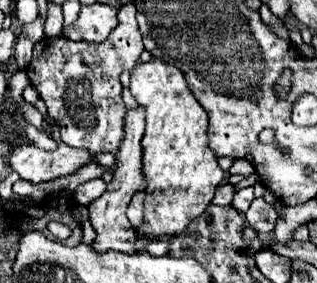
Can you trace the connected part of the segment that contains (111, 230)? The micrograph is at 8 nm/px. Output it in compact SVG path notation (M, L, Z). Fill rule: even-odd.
M138 106L136 110L128 110L124 116L124 140L120 144L120 150L116 154L116 170L114 170L114 178L110 180L106 192L88 204L88 214L90 214L90 222L96 230L96 240L94 240L94 250L98 252L106 252L106 250L118 250L118 252L134 252L134 244L138 240L136 230L130 226L128 218L126 218L126 210L128 204L134 196L134 192L142 192L146 188L146 176L142 172L142 136L144 136L144 128L146 128L146 116L144 116L144 108Z

